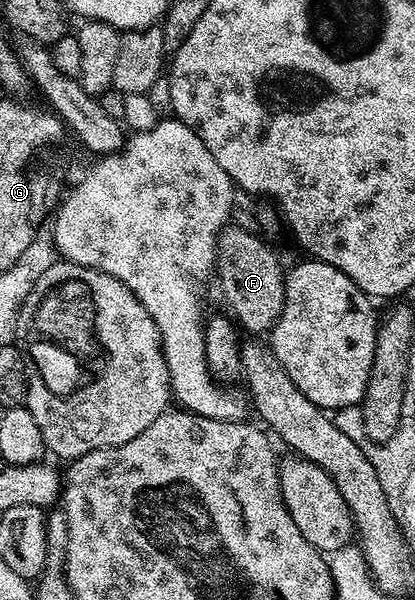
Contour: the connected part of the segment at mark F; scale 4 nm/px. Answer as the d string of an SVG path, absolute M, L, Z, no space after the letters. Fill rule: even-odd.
M229 225L217 236L215 275L221 278L221 291L229 302L232 318L246 332L272 332L285 304L285 276L277 255L249 231ZM233 310L233 311L232 311ZM245 327L246 328L245 328Z

